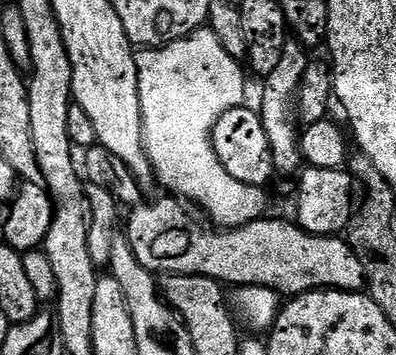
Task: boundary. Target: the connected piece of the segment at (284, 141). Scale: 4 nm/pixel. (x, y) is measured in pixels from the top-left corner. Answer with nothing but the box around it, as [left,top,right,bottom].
[258,40,310,175]

